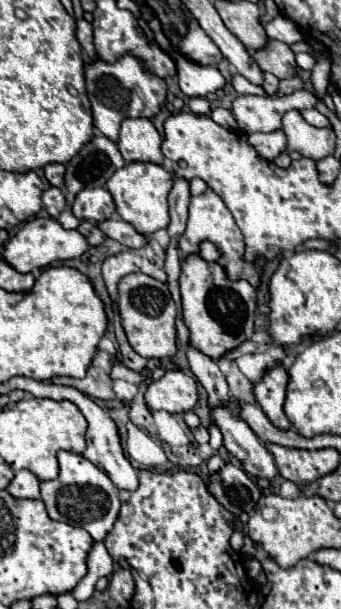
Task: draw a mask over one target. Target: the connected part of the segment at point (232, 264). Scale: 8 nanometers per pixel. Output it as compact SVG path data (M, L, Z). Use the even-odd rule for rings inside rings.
M210 188L192 198L190 200L190 206L188 206L188 226L186 226L186 232L180 236L180 250L182 250L182 256L188 256L192 252L198 252L198 244L202 240L210 240L218 246L218 250L222 252L222 256L218 258L218 264L222 264L226 268L226 274L232 278L232 280L248 280L254 288L258 288L260 284L260 272L266 264L266 260L256 260L256 262L246 262L242 260L242 252L244 252L244 240L242 240L242 232L240 228L236 226L230 210L226 208L226 204L220 200L220 196L216 196Z

